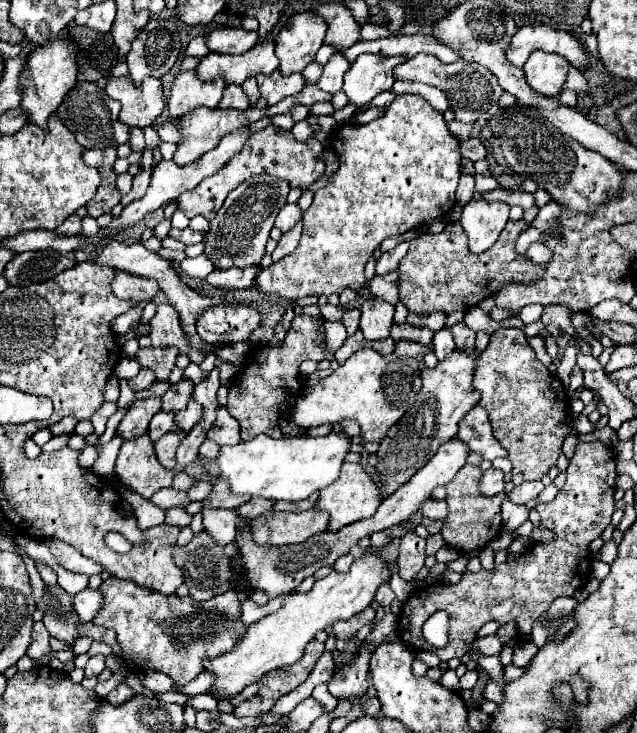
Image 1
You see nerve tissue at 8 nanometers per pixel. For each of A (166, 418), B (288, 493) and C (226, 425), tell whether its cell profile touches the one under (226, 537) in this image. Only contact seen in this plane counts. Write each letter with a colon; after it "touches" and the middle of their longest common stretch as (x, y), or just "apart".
A: apart
B: apart
C: apart

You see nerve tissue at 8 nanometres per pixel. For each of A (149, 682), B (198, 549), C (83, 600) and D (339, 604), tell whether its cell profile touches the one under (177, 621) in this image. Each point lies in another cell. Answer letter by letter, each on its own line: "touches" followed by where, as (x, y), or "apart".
A: touches (163, 673)
B: touches (209, 598)
C: touches (102, 604)
D: touches (224, 651)

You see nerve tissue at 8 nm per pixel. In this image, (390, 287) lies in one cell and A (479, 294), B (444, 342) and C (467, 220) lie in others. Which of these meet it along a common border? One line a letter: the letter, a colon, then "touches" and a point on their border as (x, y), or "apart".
A: touches (398, 285)
B: apart
C: apart

